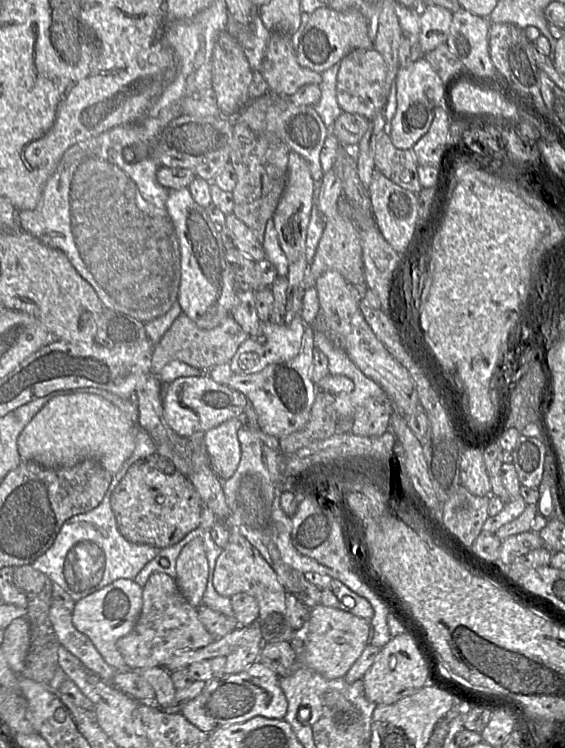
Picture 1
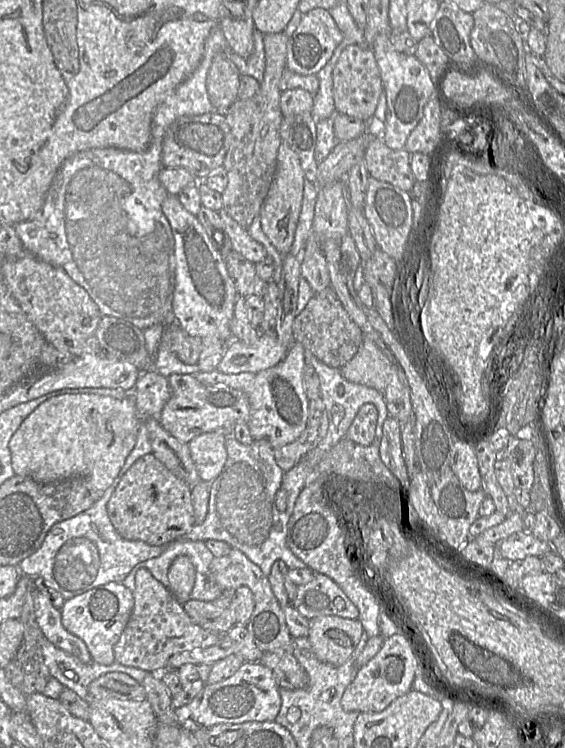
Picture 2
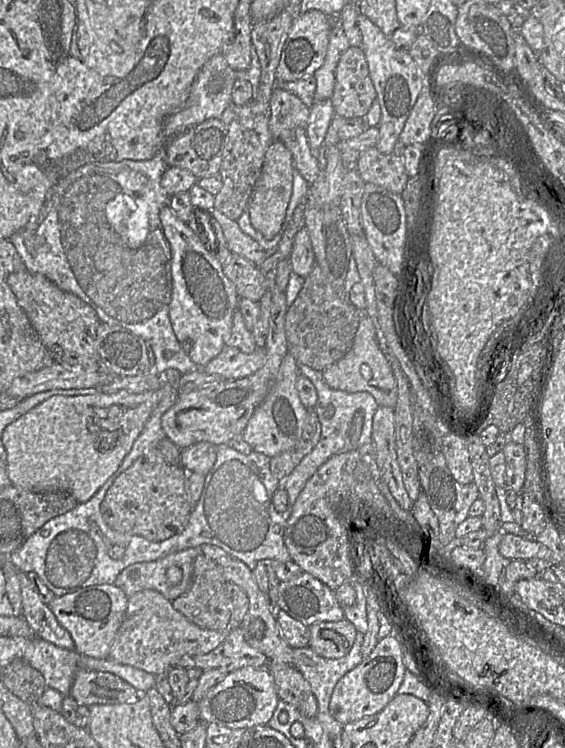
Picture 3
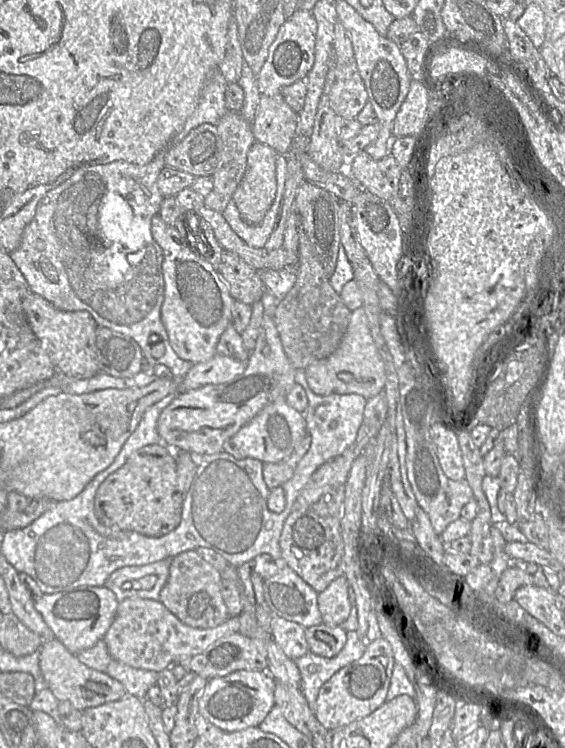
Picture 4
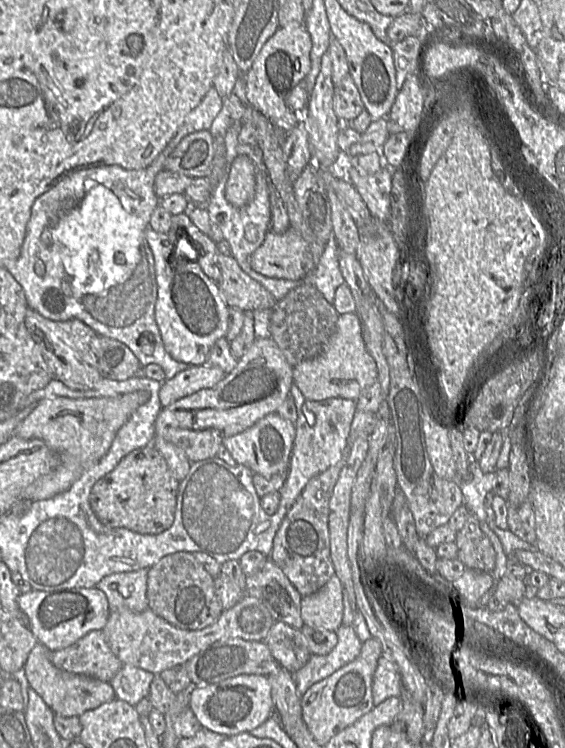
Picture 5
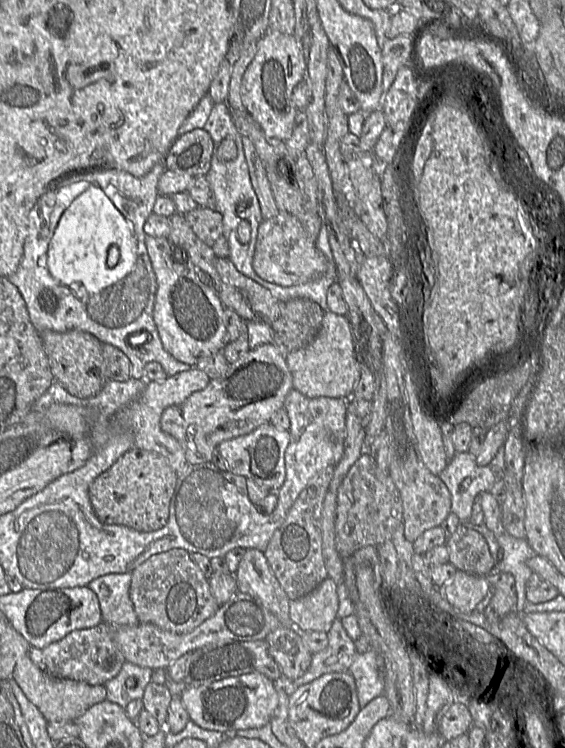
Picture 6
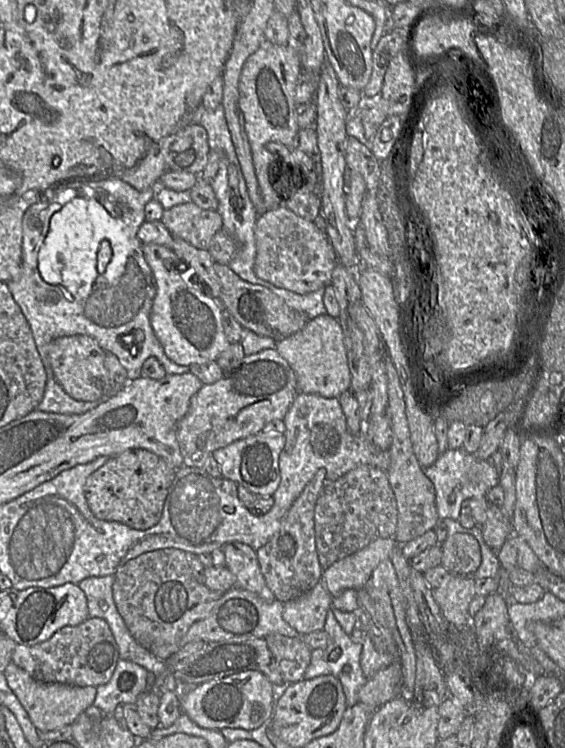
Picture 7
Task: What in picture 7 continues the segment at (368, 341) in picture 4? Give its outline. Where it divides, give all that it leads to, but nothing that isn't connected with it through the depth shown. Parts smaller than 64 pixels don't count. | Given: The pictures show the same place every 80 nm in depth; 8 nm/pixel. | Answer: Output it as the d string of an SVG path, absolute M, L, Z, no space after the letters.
M328 314L310 320L301 330L276 343L276 350L294 370L299 392L338 398L351 388L344 332L337 318Z

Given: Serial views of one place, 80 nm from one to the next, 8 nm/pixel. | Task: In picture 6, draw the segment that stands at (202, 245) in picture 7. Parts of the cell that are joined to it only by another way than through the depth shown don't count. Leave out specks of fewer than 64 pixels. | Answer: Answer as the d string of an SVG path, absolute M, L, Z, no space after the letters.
M198 206L183 216L195 235L210 247L223 235L223 217L215 210Z

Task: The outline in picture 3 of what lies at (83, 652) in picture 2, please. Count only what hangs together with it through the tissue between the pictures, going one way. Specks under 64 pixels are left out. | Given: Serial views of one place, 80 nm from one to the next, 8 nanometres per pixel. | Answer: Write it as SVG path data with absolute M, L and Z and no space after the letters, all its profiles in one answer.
M29 586L22 587L22 614L33 633L57 646L69 651L75 650L71 635L58 623L55 615L38 593Z

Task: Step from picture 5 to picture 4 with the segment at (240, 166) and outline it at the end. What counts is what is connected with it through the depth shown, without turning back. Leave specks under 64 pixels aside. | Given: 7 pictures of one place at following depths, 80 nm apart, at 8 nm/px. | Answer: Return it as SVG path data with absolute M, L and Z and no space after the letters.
M259 142L248 151L246 171L232 201L249 225L259 225L275 200L279 155L273 148Z

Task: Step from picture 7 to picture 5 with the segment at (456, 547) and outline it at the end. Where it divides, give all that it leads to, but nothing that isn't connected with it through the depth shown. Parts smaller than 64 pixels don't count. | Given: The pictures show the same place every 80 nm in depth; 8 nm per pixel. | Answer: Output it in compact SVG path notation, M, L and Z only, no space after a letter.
M470 514L464 526L457 531L457 559L467 569L491 573L495 567L496 554L489 538L481 530L480 522L476 516Z

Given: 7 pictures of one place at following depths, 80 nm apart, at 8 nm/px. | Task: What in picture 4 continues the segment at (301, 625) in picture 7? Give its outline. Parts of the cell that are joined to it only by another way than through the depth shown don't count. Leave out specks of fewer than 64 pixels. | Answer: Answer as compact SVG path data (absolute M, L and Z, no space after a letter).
M336 578L325 590L318 593L317 604L323 624L331 627L340 626L351 610L349 584L346 578Z

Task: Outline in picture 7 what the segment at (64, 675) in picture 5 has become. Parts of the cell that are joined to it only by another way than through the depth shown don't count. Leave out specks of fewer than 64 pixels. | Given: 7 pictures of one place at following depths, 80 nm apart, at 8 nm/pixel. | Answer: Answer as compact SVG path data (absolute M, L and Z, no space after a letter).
M10 663L3 671L7 685L27 712L38 732L57 730L73 724L90 706L96 696L96 687L79 687L65 684L46 684L34 680L25 670Z

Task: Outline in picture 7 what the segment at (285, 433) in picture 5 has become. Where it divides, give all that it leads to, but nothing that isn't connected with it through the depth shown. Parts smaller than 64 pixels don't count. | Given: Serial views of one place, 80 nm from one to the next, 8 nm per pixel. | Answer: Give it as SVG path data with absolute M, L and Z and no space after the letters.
M260 431L215 450L212 457L219 464L222 477L259 496L272 496L281 479L278 460L284 445L284 433Z

